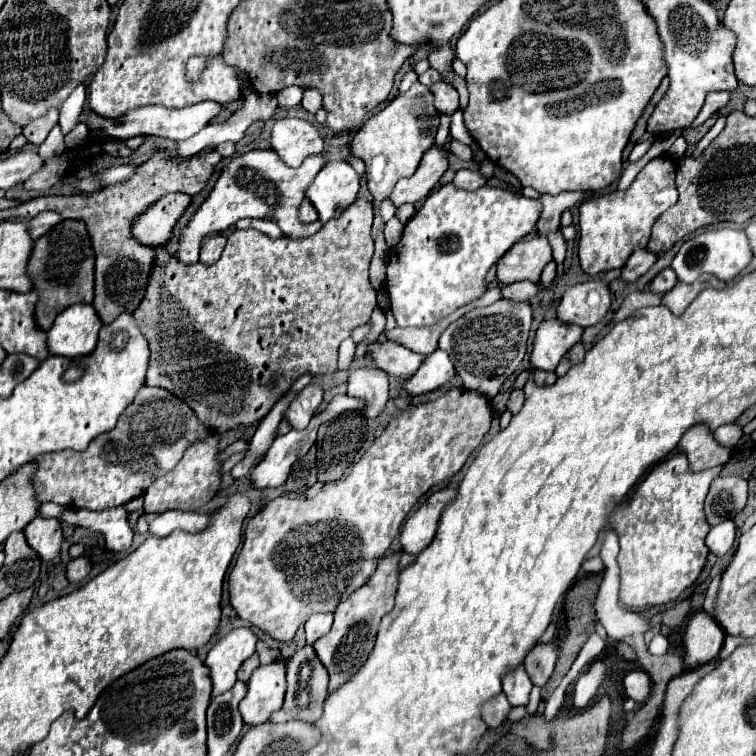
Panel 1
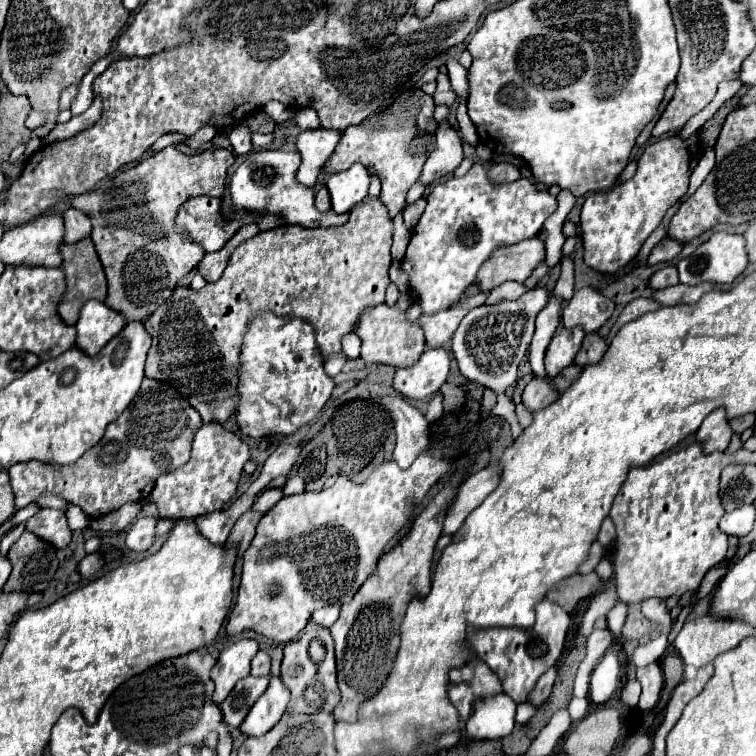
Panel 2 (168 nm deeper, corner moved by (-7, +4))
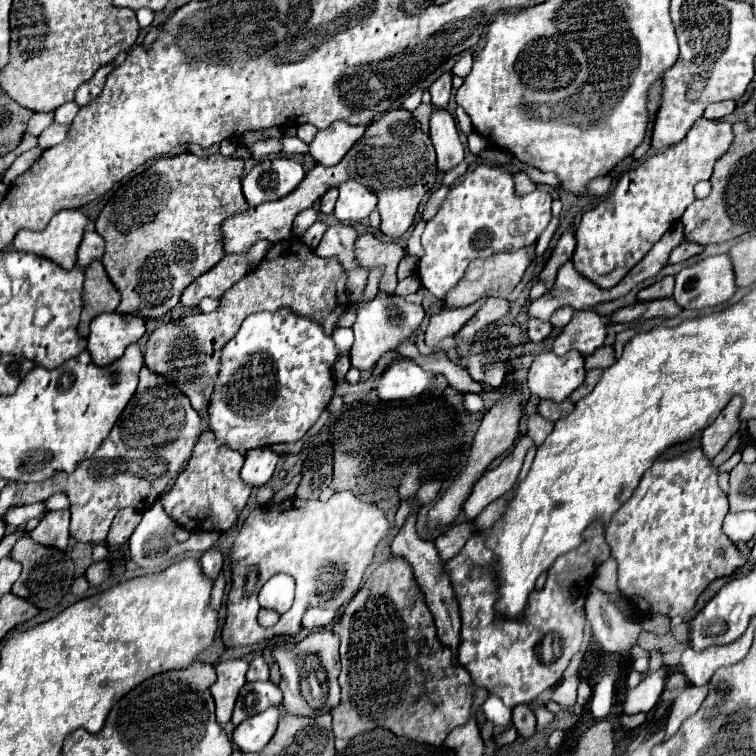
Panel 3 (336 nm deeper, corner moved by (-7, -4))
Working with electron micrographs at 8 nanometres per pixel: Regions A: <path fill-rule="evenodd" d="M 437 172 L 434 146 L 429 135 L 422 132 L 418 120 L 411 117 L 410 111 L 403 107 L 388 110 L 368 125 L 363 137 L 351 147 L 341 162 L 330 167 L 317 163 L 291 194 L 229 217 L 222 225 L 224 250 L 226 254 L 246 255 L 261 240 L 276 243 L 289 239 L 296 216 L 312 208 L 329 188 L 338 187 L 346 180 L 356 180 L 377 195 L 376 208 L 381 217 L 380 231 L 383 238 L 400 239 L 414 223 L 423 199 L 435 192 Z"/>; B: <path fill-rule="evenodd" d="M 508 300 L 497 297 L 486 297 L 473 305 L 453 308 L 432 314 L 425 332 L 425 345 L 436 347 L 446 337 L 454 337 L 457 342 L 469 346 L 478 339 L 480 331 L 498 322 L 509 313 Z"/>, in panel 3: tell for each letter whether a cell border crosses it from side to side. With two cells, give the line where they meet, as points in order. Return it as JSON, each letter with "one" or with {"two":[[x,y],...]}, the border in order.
{"A":"one","B":{"two":[[484,299],[469,318],[455,337]]}}

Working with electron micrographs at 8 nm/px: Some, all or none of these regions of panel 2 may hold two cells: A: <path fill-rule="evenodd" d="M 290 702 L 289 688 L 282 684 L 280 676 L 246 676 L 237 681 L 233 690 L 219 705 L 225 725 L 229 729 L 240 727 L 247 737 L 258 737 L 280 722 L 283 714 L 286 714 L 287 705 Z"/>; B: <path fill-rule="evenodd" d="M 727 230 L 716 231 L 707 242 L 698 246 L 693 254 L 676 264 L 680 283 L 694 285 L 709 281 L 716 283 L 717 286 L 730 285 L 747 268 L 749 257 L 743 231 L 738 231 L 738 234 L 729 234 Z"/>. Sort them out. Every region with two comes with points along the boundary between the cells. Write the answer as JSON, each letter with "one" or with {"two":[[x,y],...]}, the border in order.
{"A":{"two":[[269,675],[267,686],[249,708],[240,726]]},"B":"one"}

